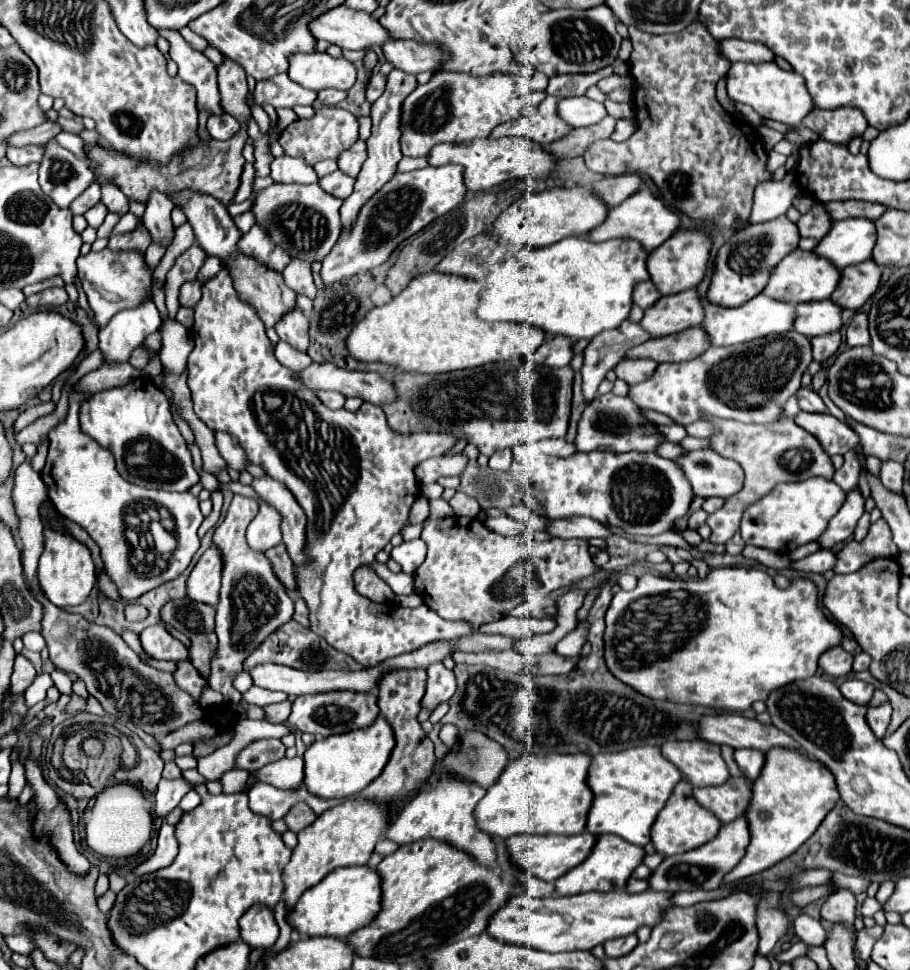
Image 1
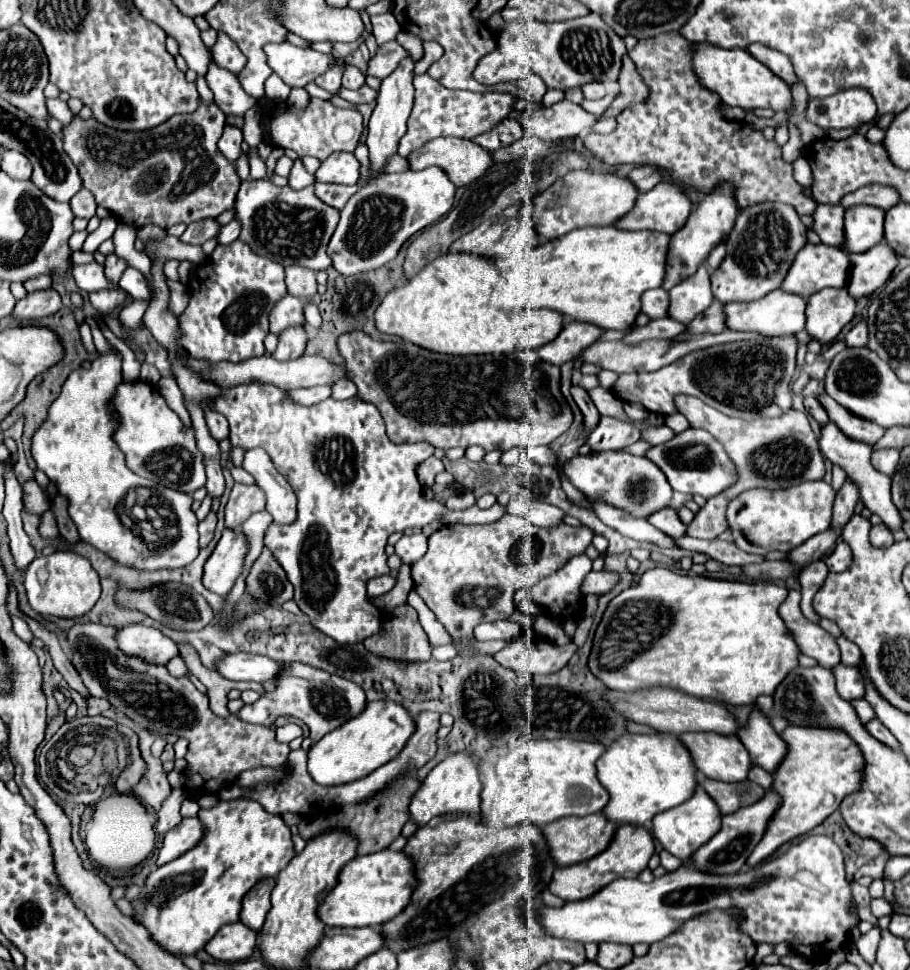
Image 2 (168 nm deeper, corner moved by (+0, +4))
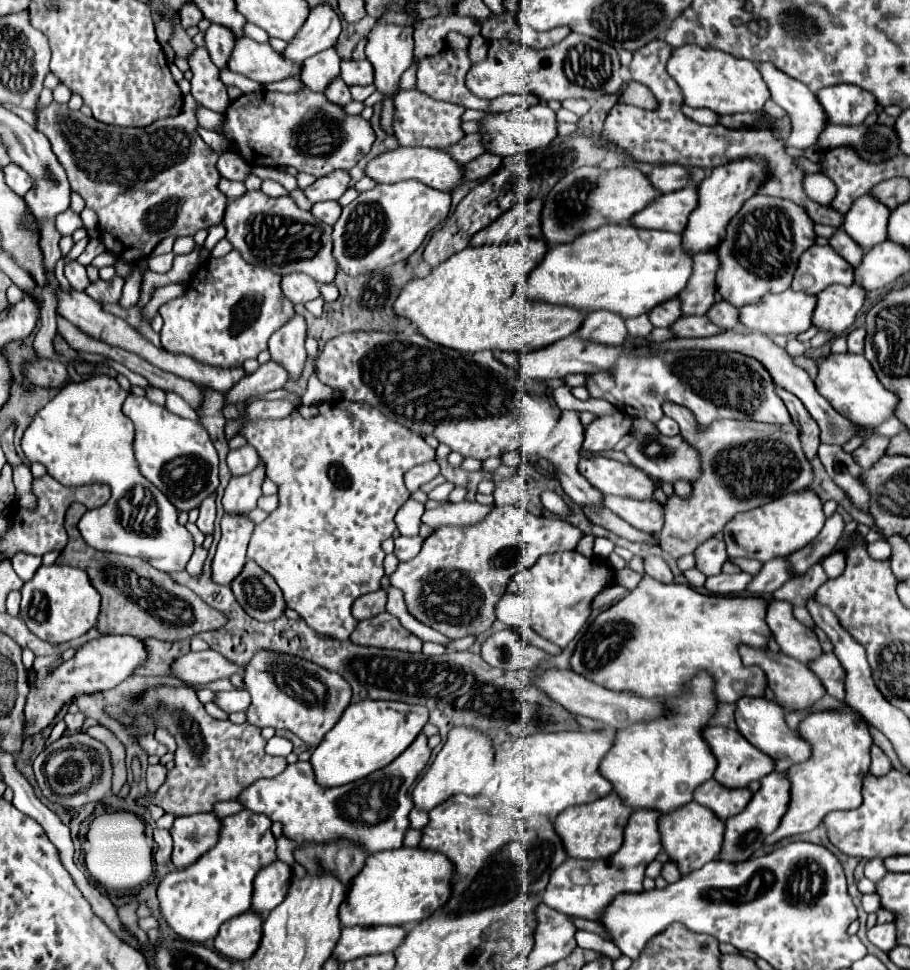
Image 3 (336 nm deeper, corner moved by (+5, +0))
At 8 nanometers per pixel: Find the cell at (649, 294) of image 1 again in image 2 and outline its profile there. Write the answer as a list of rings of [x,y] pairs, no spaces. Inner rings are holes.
[[[651,289],[647,293],[643,293],[641,297],[643,301],[643,313],[649,315],[651,319],[661,319],[667,317],[667,309],[669,309],[669,295],[665,289]]]

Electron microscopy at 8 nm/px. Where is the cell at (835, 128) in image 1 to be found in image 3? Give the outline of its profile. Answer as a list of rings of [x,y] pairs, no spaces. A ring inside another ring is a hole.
[[[836,85],[816,93],[828,123],[832,125],[862,125],[862,121],[876,109],[872,93],[858,89],[858,85]]]

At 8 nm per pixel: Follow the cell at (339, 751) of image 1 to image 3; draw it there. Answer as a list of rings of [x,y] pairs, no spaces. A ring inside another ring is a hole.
[[[360,701],[348,705],[342,719],[324,735],[322,743],[312,751],[310,763],[318,785],[336,787],[362,779],[372,771],[386,767],[398,757],[422,731],[428,721],[428,711],[422,705],[408,705],[398,701]]]

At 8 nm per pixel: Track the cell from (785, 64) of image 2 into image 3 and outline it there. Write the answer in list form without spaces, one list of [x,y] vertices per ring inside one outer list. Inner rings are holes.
[[[762,63],[760,67],[760,73],[764,75],[764,81],[772,93],[772,99],[790,115],[792,119],[792,133],[786,141],[786,145],[790,147],[798,147],[798,149],[808,149],[816,143],[816,137],[818,133],[824,129],[824,123],[826,123],[826,115],[824,115],[824,109],[820,107],[816,95],[806,87],[802,85],[800,81],[788,77],[786,73],[782,73],[778,67],[774,67],[774,63]]]

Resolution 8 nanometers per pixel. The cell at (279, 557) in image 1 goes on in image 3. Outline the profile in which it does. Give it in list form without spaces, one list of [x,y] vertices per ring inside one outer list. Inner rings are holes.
[[[246,561],[242,573],[232,583],[232,591],[242,609],[258,621],[278,619],[286,609],[278,583],[256,561]]]

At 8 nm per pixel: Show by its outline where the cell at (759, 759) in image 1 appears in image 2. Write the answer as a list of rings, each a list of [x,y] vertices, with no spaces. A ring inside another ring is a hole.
[[[755,707],[749,713],[747,723],[737,731],[737,735],[747,747],[751,761],[769,773],[775,773],[779,763],[787,755],[787,743],[773,729],[769,717]]]

